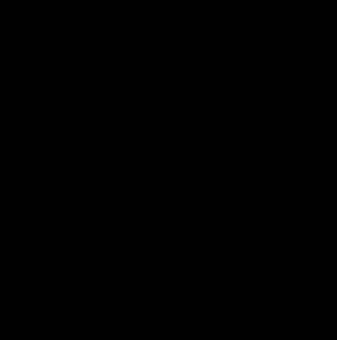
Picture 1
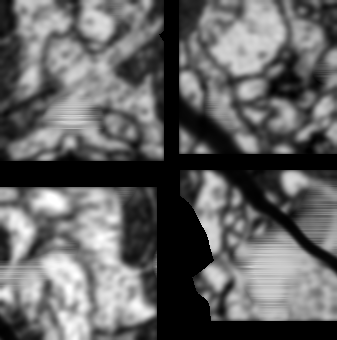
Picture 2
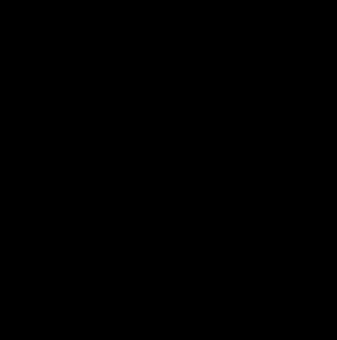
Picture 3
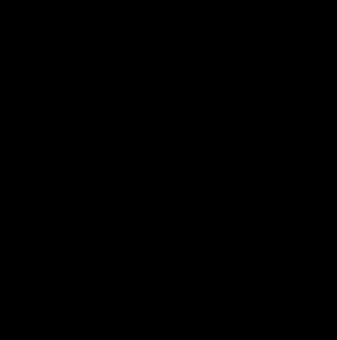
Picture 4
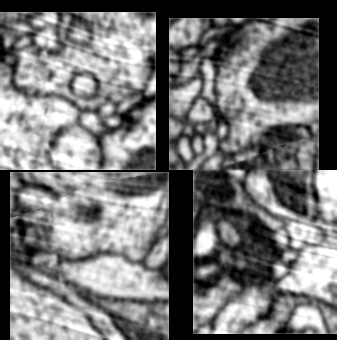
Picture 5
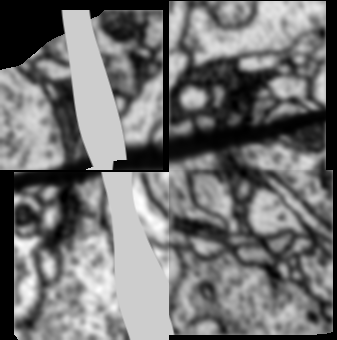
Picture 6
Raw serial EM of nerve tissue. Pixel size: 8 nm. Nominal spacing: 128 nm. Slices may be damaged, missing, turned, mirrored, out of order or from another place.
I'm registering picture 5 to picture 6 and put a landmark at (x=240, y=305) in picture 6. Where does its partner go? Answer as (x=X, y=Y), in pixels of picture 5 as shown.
(x=106, y=54)

